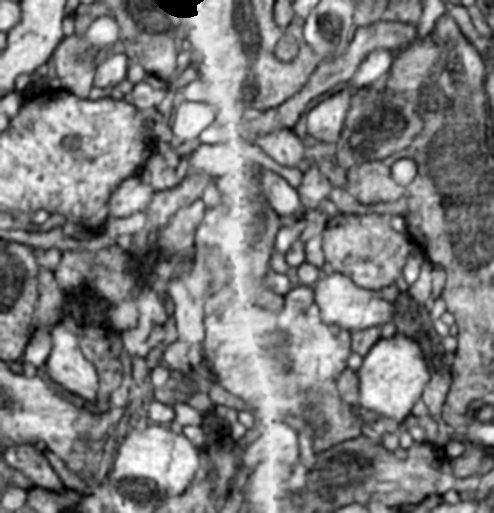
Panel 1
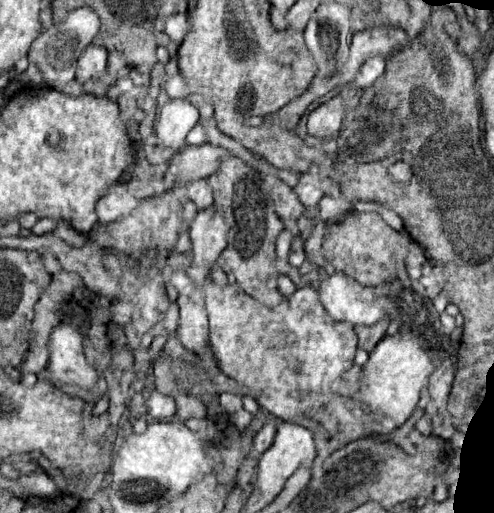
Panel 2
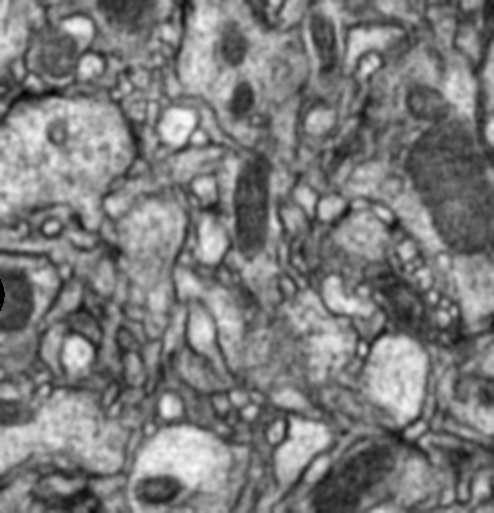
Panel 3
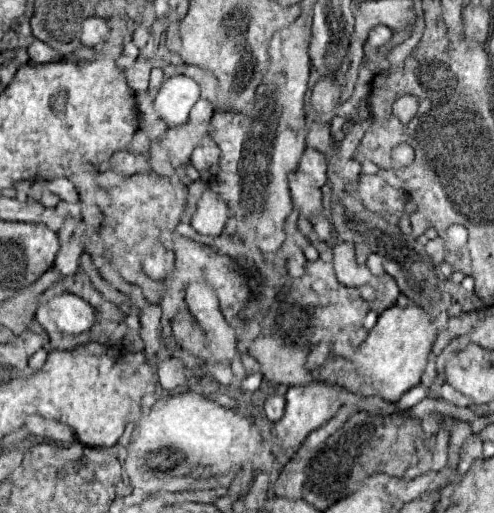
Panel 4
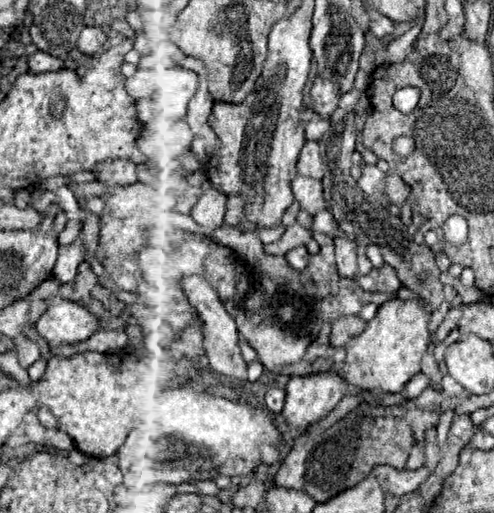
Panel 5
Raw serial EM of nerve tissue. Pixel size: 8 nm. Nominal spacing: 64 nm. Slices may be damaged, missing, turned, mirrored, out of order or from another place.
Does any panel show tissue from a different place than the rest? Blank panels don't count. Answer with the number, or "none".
none

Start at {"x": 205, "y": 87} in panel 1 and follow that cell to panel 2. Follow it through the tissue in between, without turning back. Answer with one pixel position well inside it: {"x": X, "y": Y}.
{"x": 176, "y": 87}

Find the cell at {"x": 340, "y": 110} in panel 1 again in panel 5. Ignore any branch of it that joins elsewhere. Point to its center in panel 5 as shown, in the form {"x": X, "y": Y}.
{"x": 326, "y": 97}

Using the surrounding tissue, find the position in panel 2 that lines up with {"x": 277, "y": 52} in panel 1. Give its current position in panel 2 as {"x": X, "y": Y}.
{"x": 277, "y": 57}

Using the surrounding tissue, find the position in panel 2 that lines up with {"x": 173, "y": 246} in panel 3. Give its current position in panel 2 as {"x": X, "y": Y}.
{"x": 164, "y": 248}

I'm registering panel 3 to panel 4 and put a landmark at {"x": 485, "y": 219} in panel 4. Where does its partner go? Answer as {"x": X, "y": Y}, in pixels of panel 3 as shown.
{"x": 470, "y": 245}

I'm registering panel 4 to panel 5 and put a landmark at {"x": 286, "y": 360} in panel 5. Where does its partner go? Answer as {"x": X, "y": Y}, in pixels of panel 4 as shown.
{"x": 285, "y": 369}

